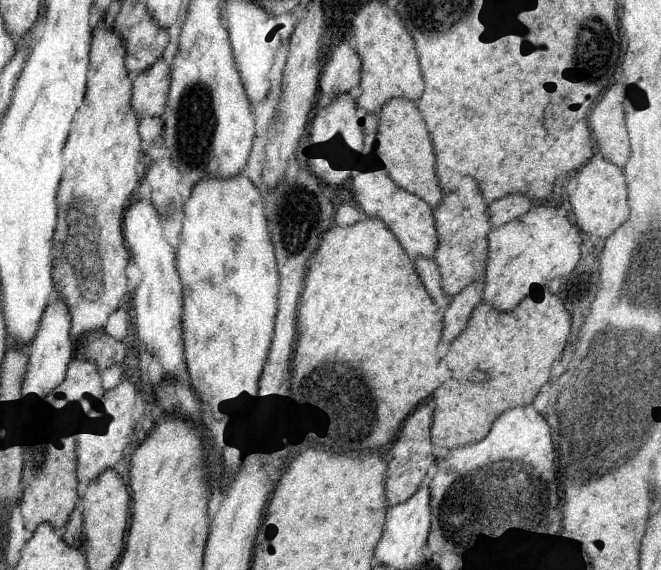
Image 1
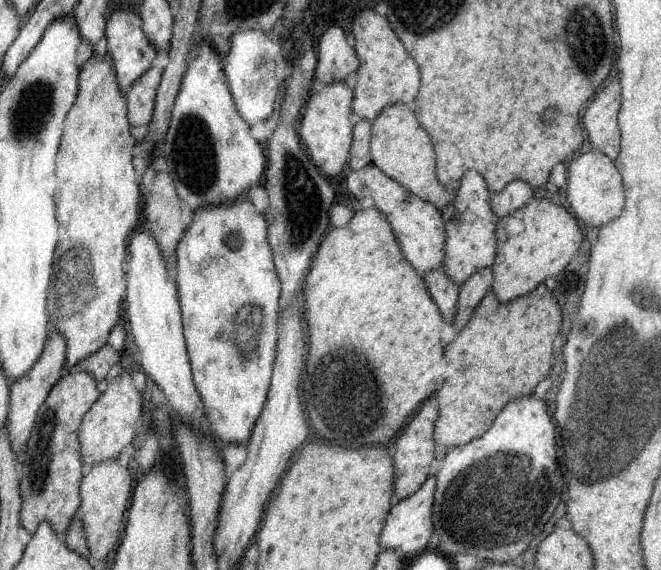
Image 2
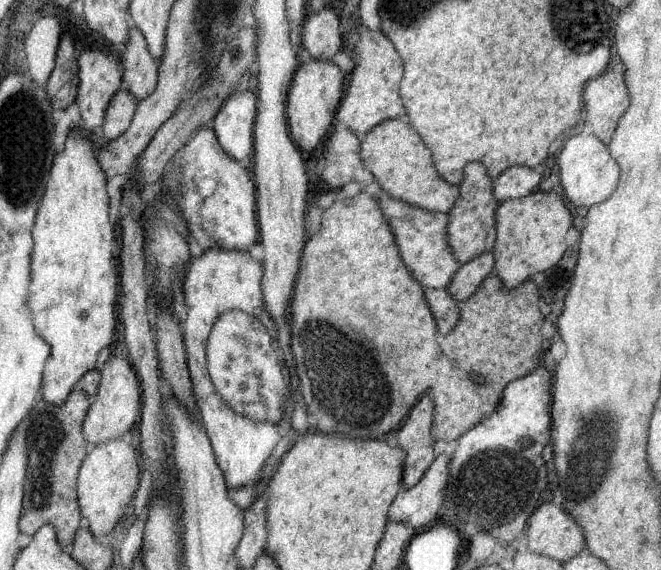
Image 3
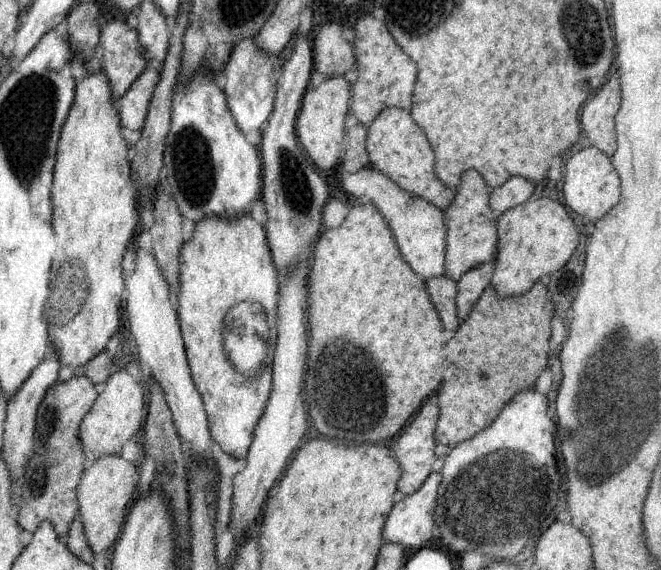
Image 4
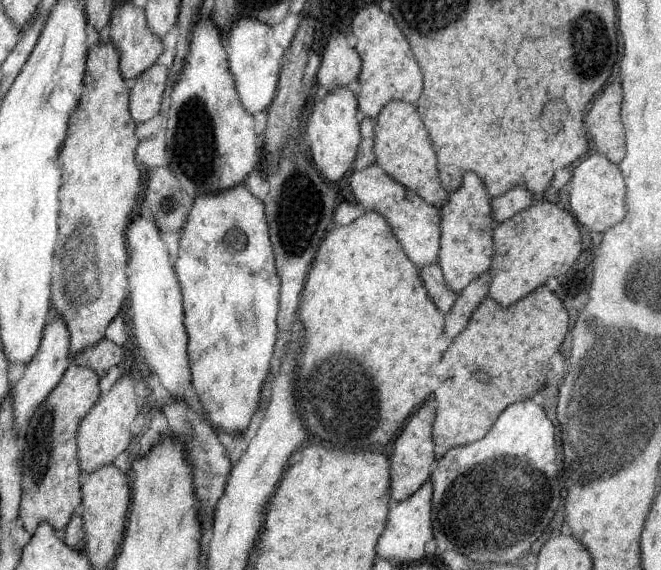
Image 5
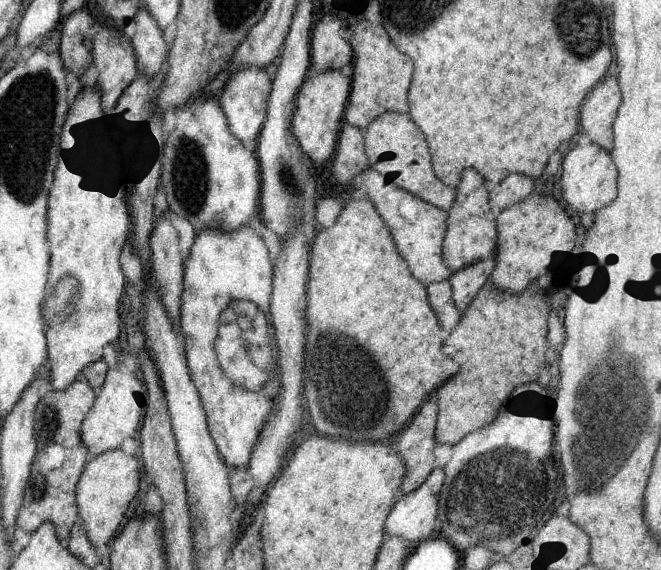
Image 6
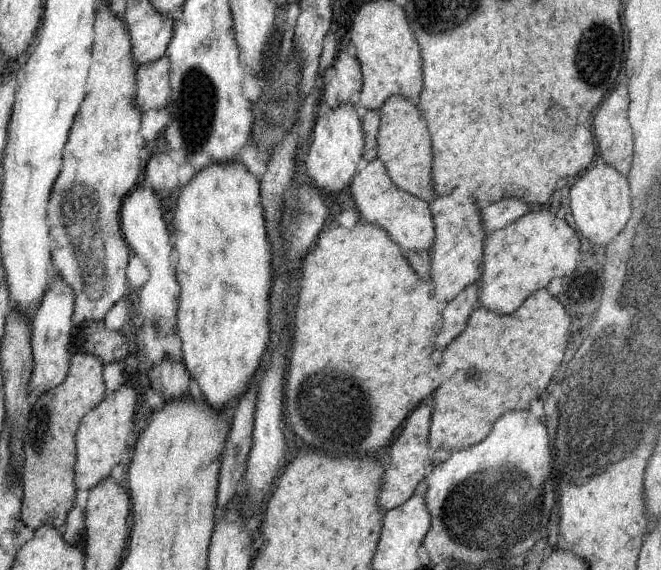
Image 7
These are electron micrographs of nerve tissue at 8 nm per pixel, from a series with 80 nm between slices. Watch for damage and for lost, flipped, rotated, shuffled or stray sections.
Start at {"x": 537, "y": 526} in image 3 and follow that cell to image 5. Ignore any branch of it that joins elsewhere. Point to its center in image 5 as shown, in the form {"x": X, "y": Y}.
{"x": 563, "y": 563}

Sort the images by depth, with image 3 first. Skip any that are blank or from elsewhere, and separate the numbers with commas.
3, 6, 4, 2, 5, 1, 7

